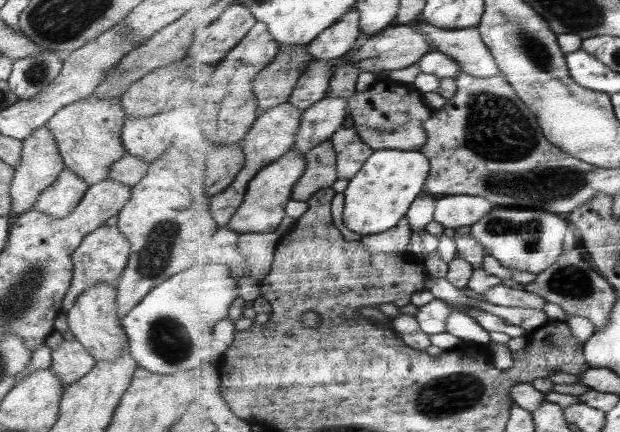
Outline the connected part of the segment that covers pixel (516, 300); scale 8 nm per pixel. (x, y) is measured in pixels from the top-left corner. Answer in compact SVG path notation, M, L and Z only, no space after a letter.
M500 283L484 294L484 302L494 303L495 305L504 305L506 307L526 307L543 310L548 305L547 299L531 293L528 289L511 289Z

